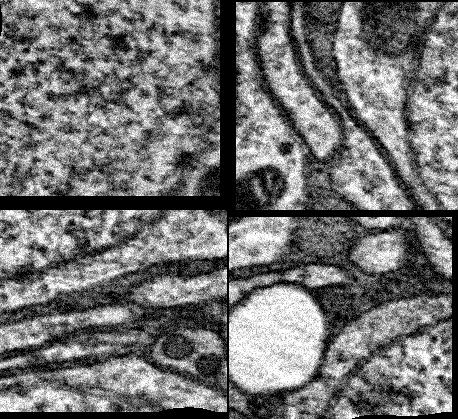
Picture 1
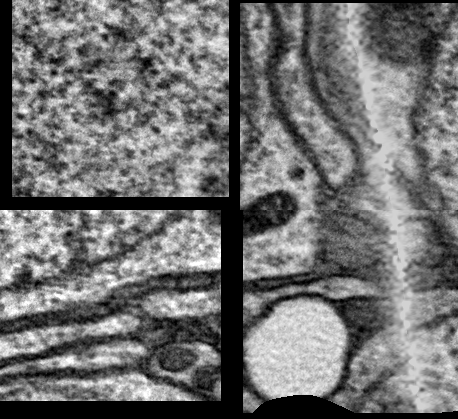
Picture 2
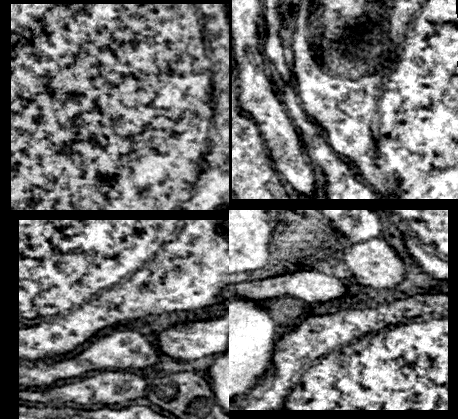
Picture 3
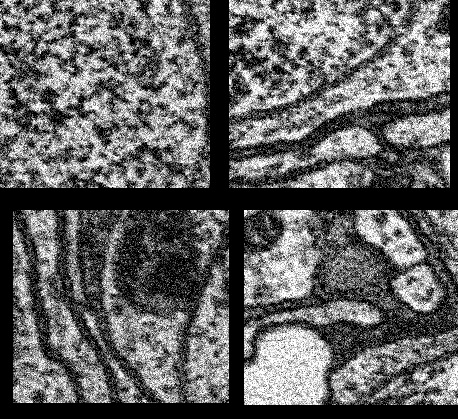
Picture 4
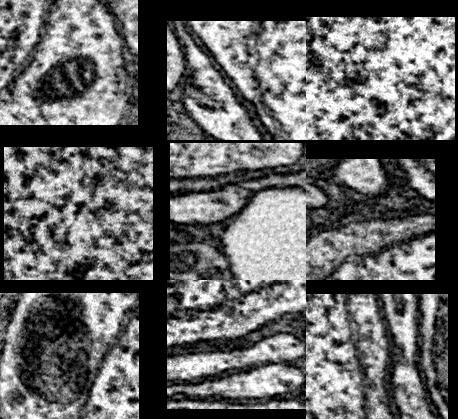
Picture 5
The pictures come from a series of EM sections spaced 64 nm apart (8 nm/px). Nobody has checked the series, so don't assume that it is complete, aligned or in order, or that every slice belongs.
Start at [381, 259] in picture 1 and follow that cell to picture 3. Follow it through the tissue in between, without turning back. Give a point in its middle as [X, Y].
[374, 264]

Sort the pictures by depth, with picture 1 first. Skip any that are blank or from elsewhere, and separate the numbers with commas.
1, 2, 5, 4, 3

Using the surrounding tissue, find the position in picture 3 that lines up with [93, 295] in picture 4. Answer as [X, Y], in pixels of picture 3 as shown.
[282, 58]

